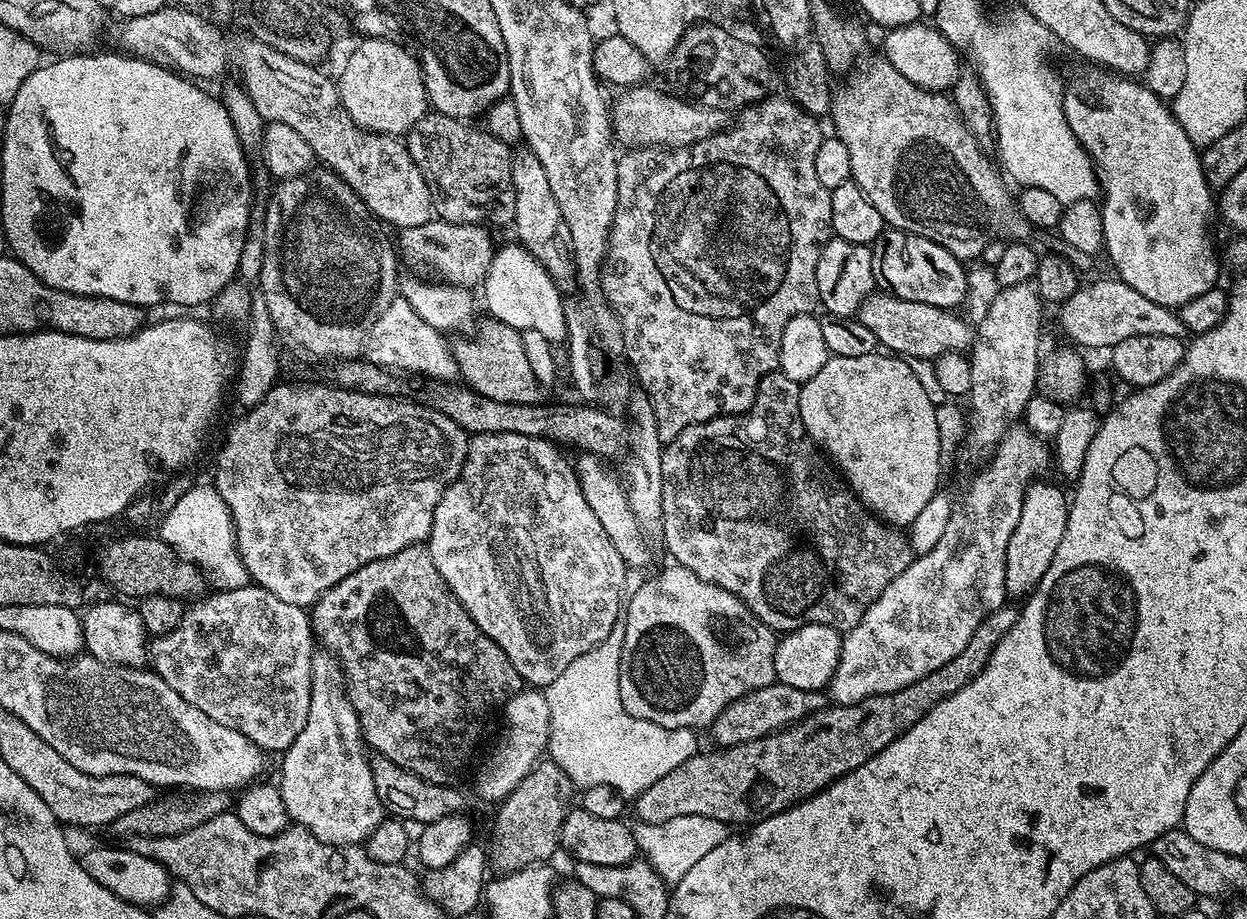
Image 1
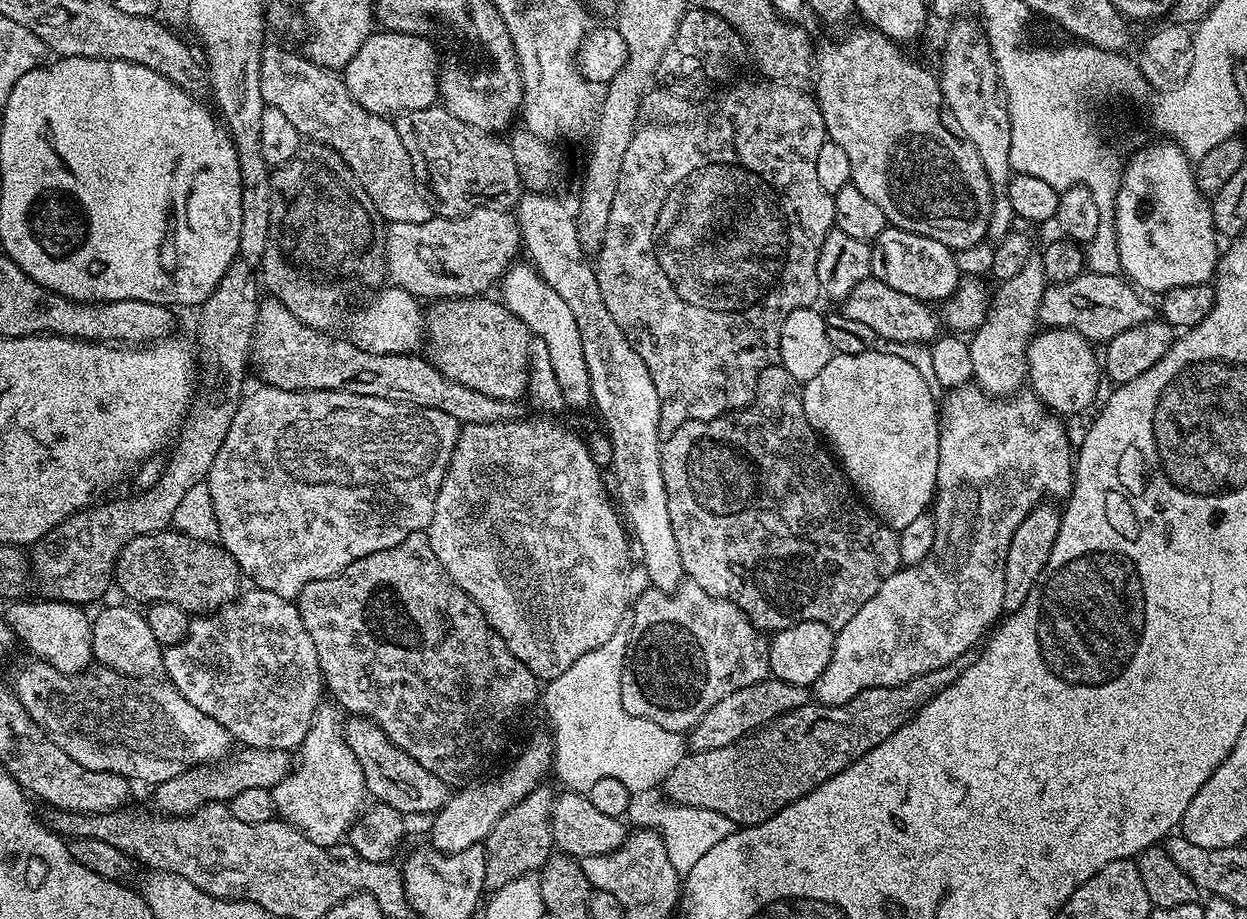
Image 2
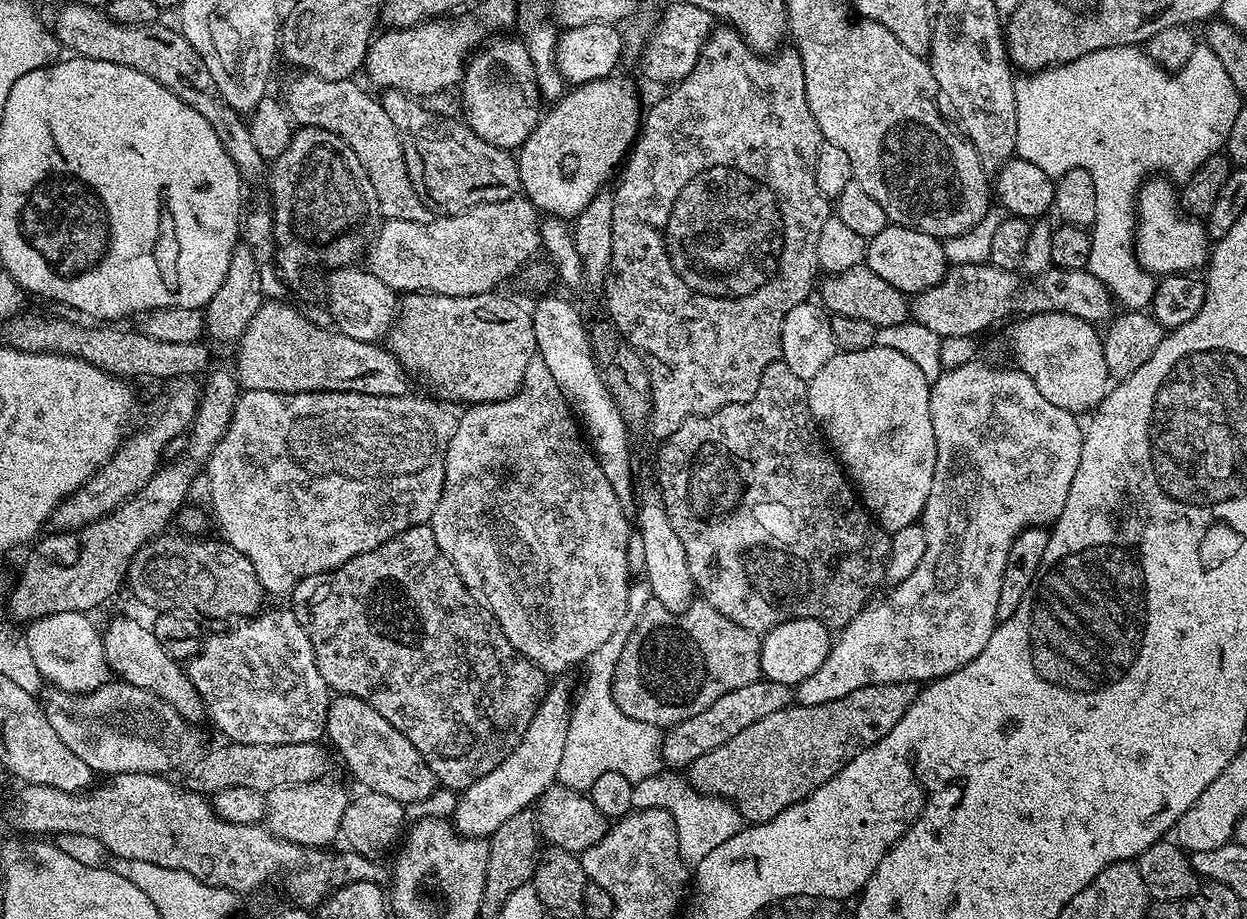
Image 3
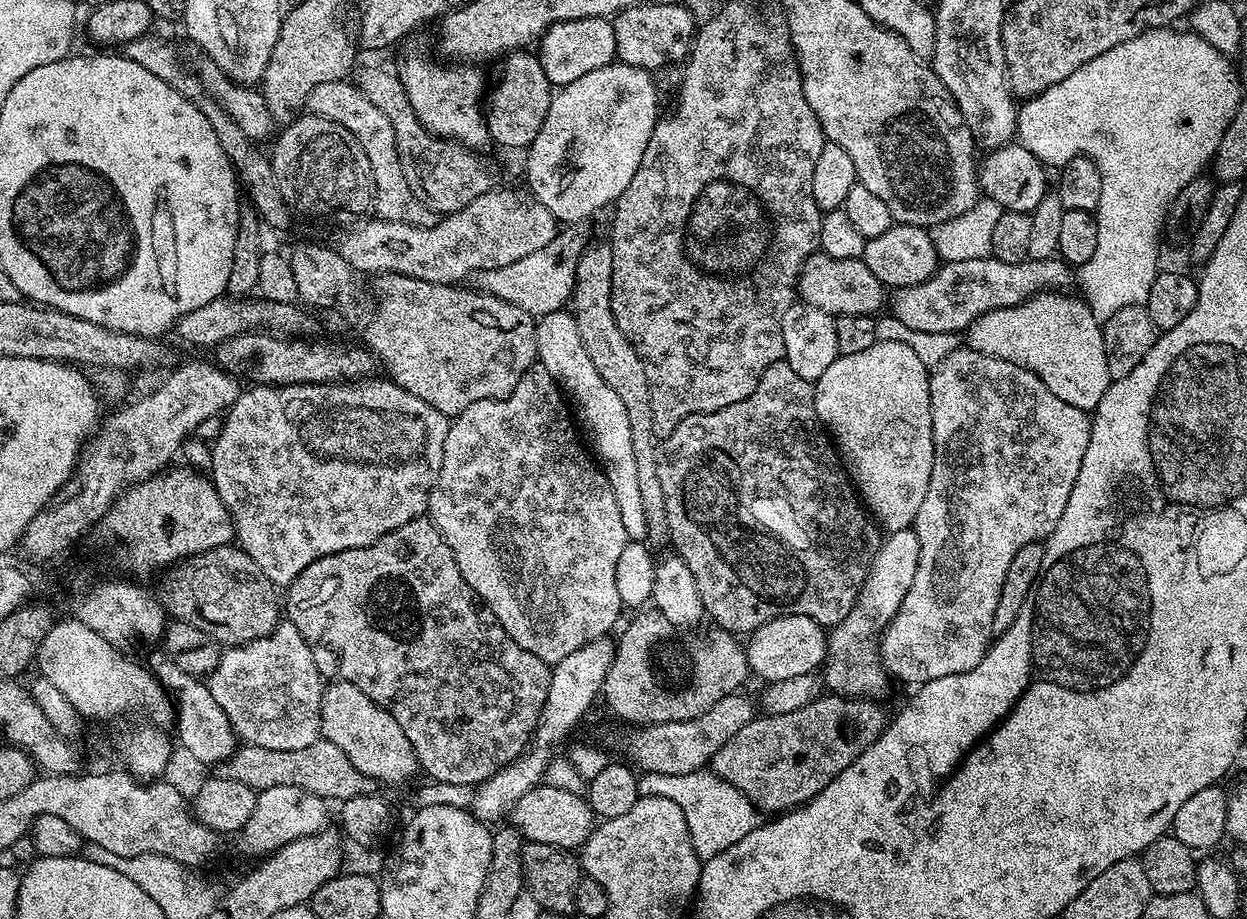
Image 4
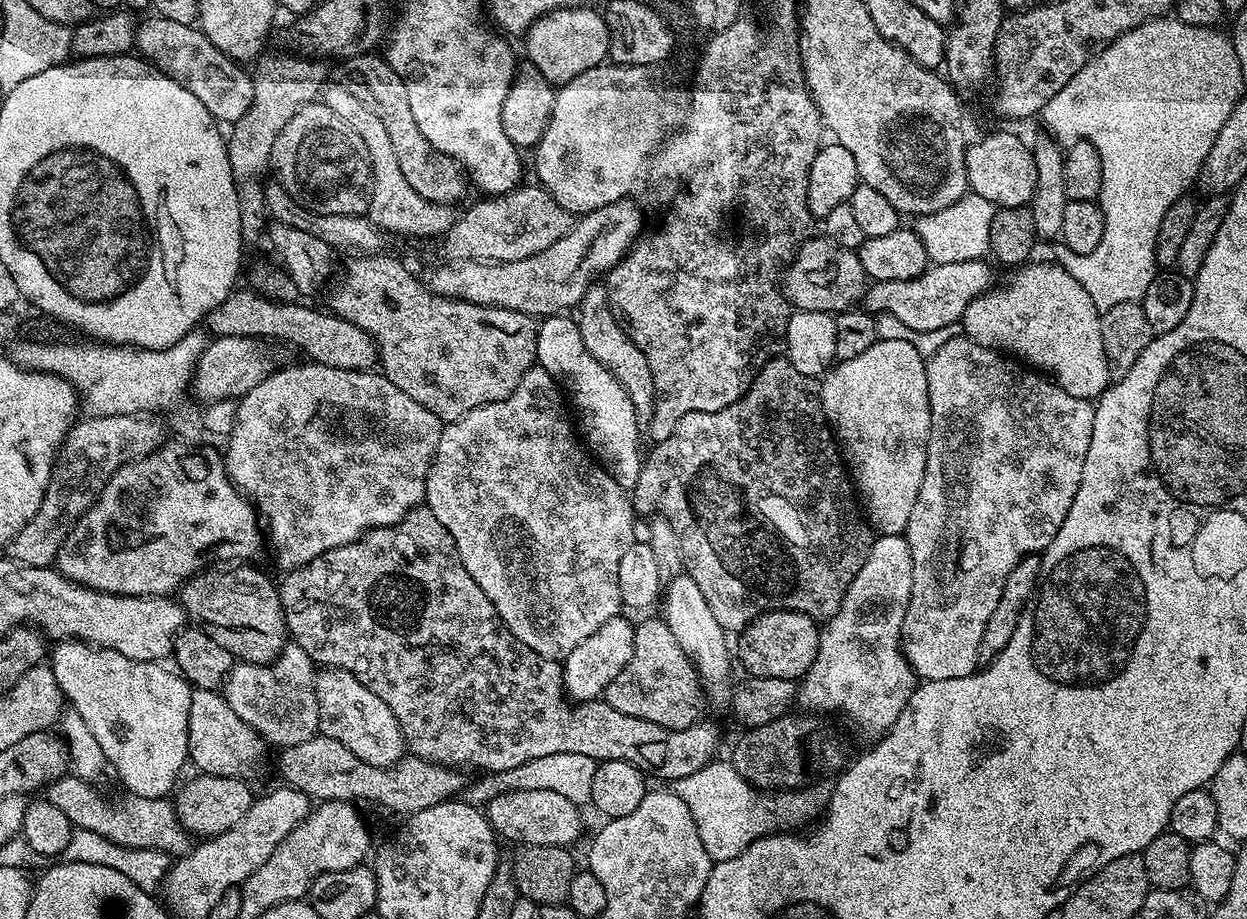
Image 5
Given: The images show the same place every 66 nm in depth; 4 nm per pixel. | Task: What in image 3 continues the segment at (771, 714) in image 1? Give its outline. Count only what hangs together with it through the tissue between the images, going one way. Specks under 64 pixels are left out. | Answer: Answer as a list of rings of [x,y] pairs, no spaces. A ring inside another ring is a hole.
[[[763,678],[750,682],[750,686],[738,686],[738,690],[730,690],[730,694],[722,694],[718,702],[713,702],[702,714],[694,714],[694,718],[686,718],[686,722],[673,724],[663,733],[663,744],[660,755],[663,763],[672,770],[684,770],[688,765],[702,758],[702,754],[710,754],[710,750],[718,750],[722,742],[730,742],[746,726],[754,726],[761,718],[774,714],[774,710],[789,707],[794,700],[793,685],[765,680]]]

